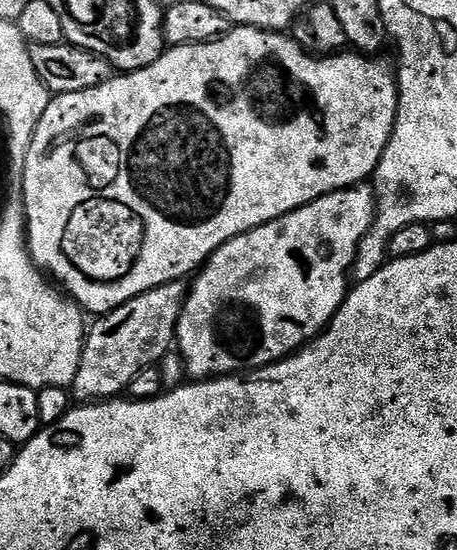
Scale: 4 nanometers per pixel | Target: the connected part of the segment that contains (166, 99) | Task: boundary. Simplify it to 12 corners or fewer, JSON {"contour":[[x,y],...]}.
{"contour":[[236,25],[54,95],[27,250],[88,315],[366,183],[392,63]]}

